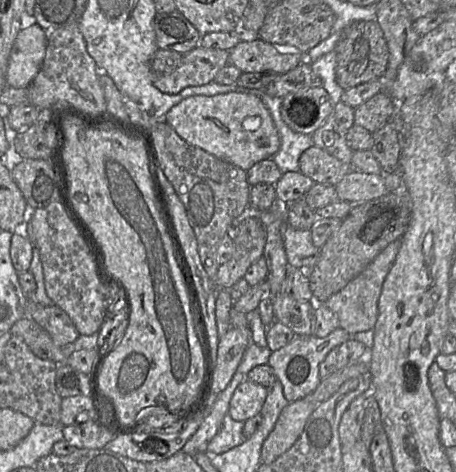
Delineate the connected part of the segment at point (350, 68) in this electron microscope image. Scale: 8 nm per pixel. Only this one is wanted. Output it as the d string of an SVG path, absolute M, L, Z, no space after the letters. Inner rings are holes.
M377 20L356 21L346 26L335 47L337 83L344 89L381 79L388 66L388 47Z

